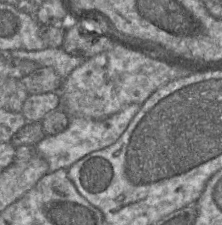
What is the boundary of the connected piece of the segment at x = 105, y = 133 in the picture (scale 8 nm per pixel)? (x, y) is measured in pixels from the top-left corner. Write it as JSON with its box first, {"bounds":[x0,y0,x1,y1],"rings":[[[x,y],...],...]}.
{"bounds":[35,103,141,173],"rings":[[[136,103],[130,104],[120,112],[103,120],[69,118],[69,124],[64,131],[56,135],[46,135],[35,145],[35,150],[39,156],[48,162],[48,171],[50,173],[59,169],[67,170],[72,164],[87,154],[115,143],[126,130],[132,118],[140,110],[140,107],[141,105]]]}

